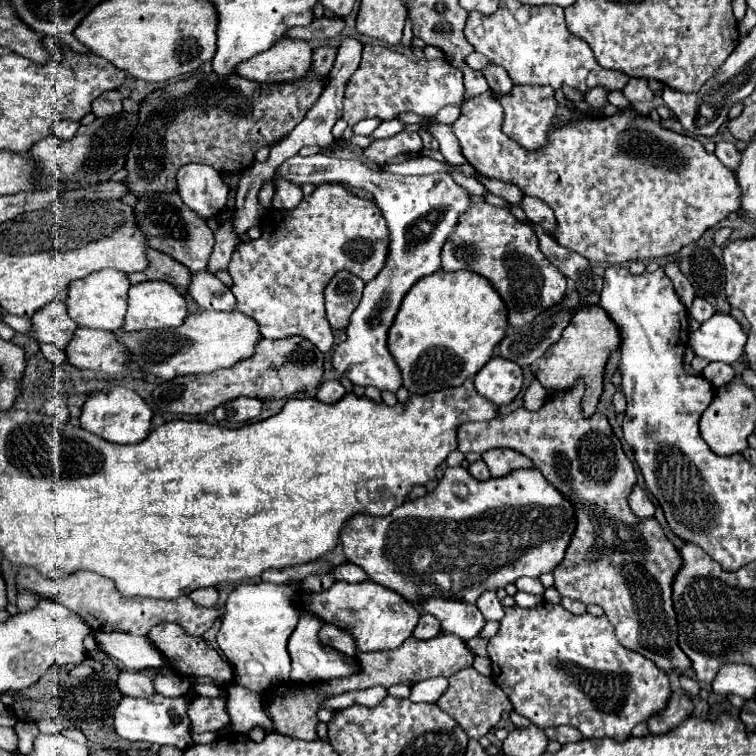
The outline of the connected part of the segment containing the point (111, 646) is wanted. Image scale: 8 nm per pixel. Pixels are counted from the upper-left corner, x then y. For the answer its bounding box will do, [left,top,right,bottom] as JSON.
[95,632,165,670]

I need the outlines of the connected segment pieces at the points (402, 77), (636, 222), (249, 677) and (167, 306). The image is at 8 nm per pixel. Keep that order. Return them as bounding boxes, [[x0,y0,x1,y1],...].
[[343,44,465,126],[453,92,739,264],[217,584,301,694],[121,280,187,330]]

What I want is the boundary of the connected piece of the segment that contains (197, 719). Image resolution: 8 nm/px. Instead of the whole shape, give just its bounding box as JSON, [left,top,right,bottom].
[189,698,229,732]

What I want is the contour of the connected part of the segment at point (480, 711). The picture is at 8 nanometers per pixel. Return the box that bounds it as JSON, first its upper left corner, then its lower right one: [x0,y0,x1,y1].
[437,668,513,740]

